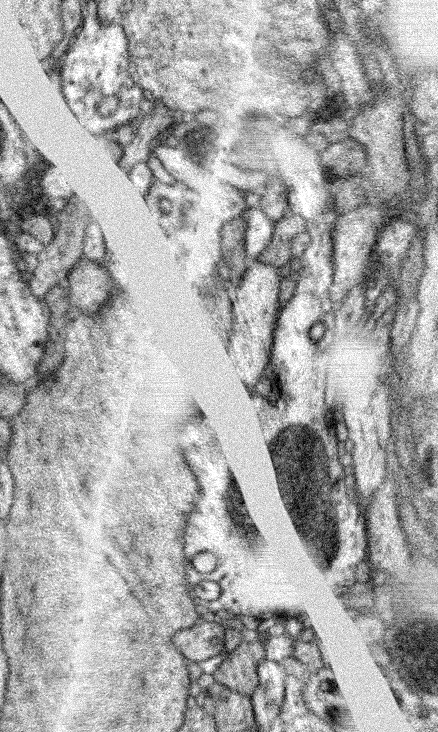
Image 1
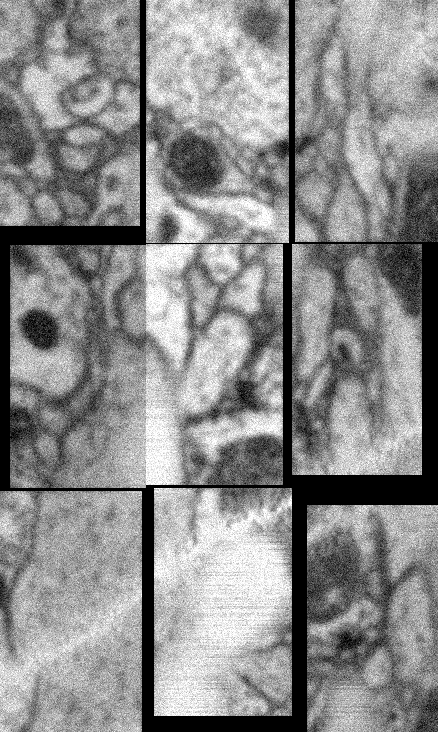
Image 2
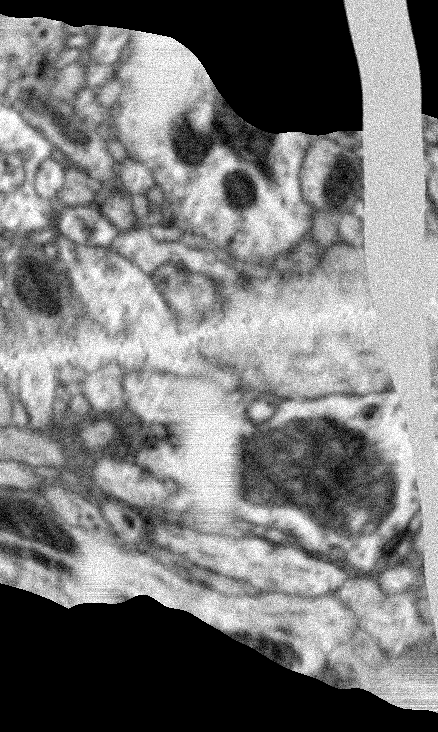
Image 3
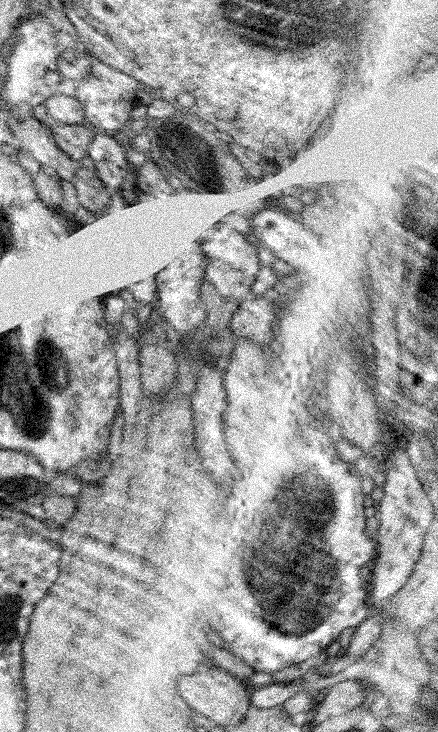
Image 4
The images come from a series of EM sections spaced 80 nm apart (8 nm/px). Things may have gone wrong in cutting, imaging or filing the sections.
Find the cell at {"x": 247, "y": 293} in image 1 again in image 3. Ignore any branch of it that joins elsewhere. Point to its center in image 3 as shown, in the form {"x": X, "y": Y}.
{"x": 150, "y": 398}

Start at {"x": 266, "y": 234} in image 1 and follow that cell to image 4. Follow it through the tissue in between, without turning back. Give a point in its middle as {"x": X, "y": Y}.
{"x": 232, "y": 260}

